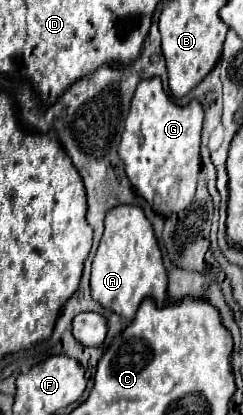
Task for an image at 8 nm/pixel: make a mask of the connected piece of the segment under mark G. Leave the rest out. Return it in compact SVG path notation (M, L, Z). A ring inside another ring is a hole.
M158 76L142 80L134 90L118 154L130 184L154 212L172 214L190 206L200 174L202 122L202 104L198 100L192 100L186 106L174 104L166 96Z

